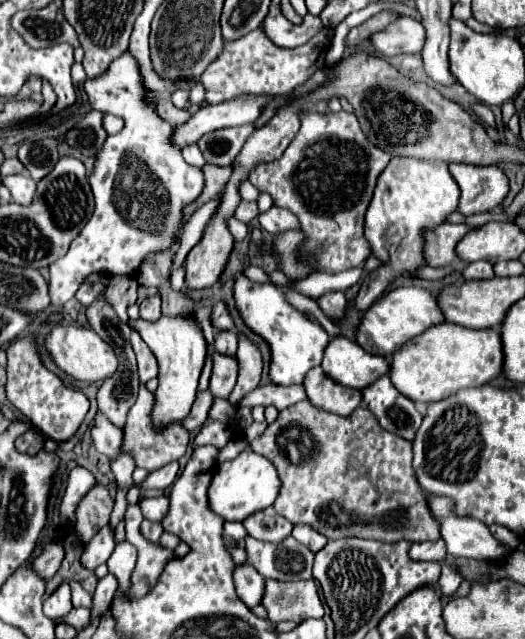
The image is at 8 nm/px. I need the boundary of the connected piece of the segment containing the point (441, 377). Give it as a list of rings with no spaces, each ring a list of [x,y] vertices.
[[[438,324],[420,338],[408,342],[392,356],[390,380],[412,402],[440,402],[462,388],[488,384],[504,366],[500,330],[496,328],[464,328],[458,324]]]

